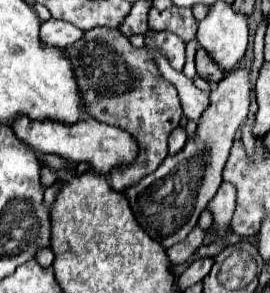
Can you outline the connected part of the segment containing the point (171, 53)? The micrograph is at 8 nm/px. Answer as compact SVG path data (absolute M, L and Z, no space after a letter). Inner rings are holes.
M156 32L156 34L146 34L146 44L150 44L150 36L152 36L152 42L156 46L160 46L160 50L164 50L166 58L170 60L170 66L174 70L182 70L184 68L184 60L186 60L186 54L184 54L184 48L186 44L172 32Z

